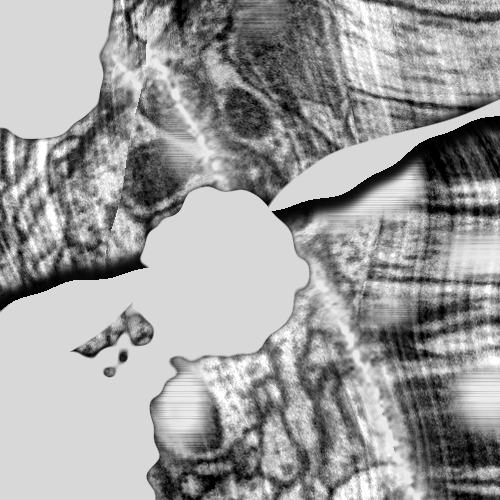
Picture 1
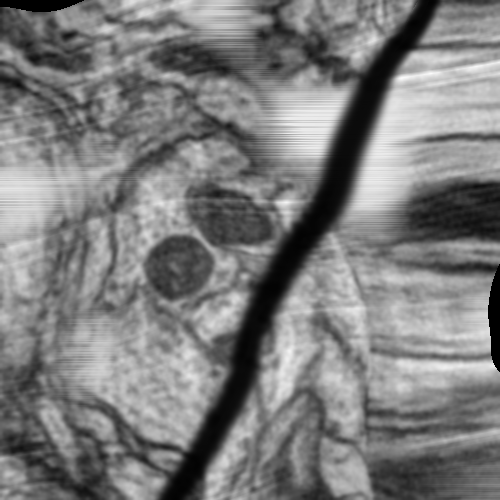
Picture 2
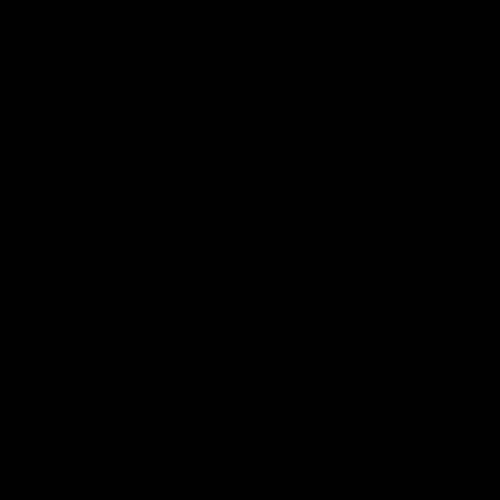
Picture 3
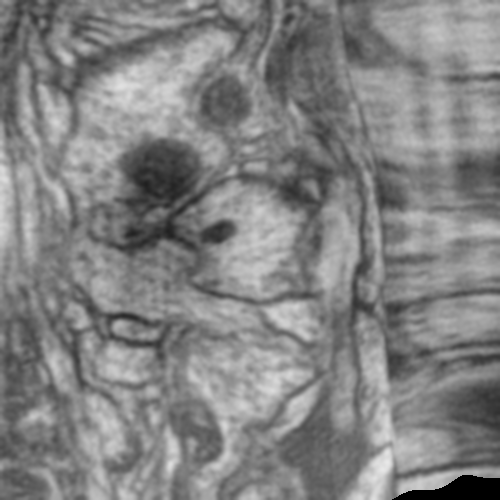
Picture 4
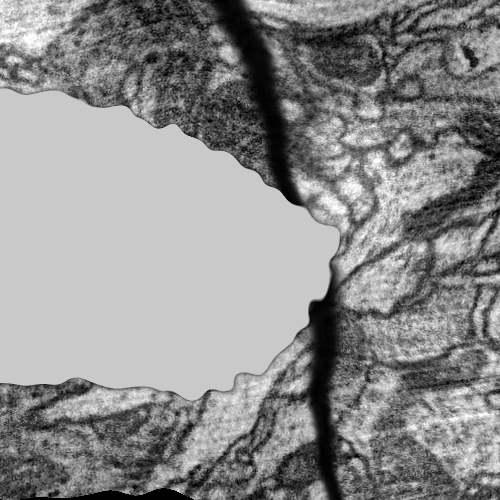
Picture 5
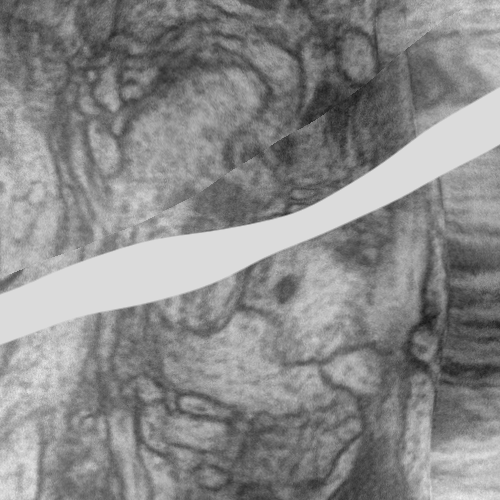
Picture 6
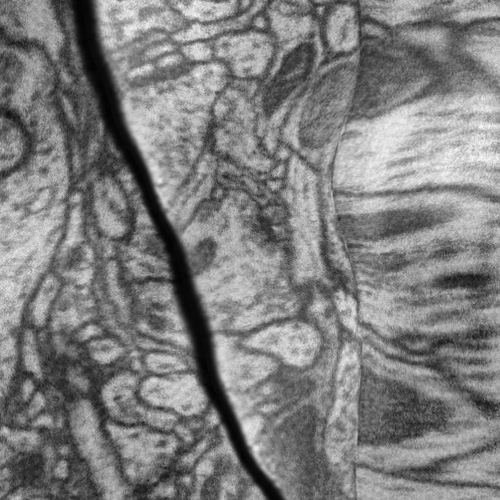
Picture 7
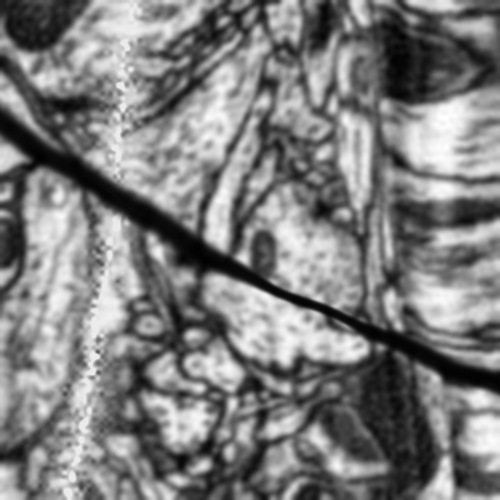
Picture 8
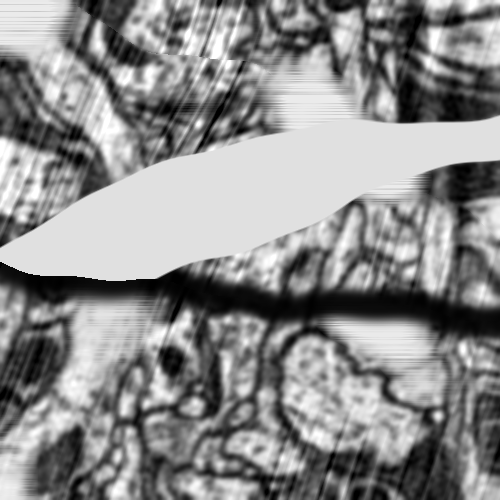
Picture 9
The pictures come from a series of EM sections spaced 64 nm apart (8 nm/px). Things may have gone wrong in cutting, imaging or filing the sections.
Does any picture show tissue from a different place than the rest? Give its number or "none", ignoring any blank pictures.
5

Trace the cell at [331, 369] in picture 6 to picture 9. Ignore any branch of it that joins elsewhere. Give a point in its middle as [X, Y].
[426, 386]

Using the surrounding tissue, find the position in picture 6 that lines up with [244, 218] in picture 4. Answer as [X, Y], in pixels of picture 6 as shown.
[300, 275]

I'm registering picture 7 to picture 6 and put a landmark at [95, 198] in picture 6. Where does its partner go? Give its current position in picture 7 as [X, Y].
[101, 194]

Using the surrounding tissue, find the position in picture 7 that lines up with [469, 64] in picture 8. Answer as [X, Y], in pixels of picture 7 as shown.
[456, 69]

